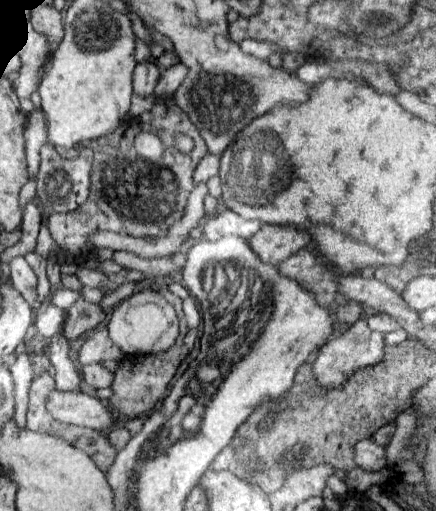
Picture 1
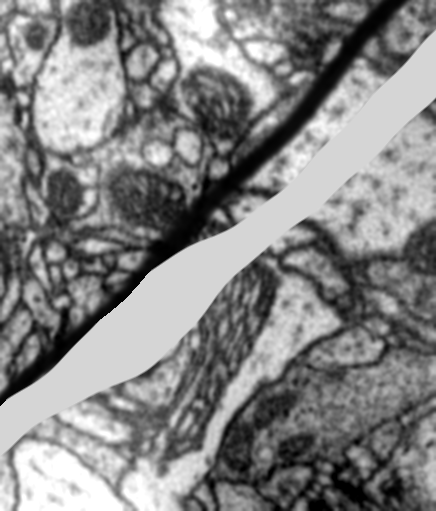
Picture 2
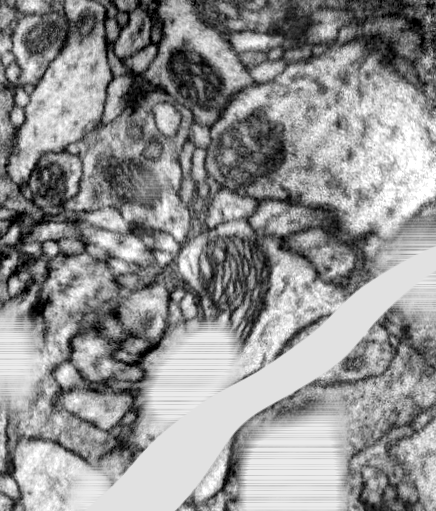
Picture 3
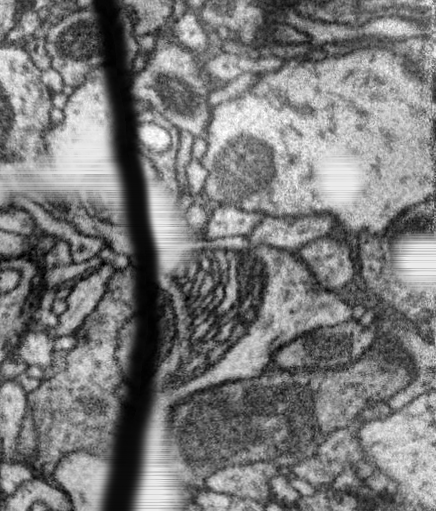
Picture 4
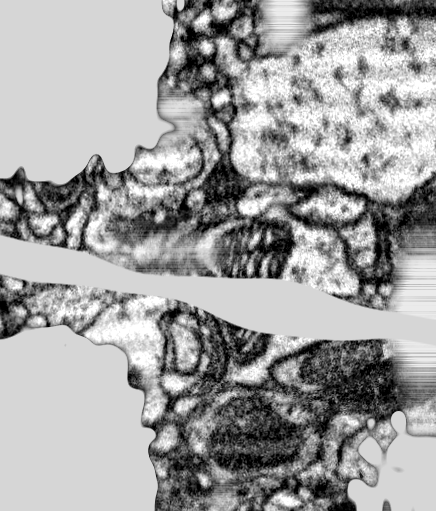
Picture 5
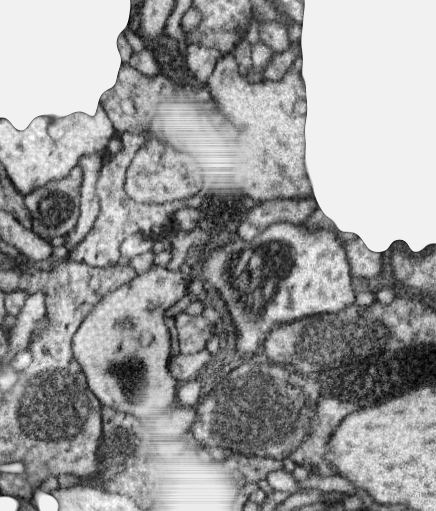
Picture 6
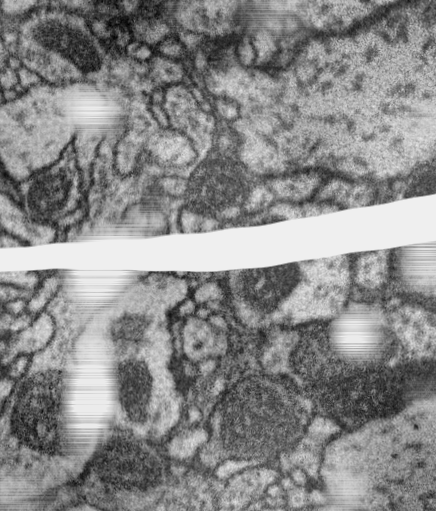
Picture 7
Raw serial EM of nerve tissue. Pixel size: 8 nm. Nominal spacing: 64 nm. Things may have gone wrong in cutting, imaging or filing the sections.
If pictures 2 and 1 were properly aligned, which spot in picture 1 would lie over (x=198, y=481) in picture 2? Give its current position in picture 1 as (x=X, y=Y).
(x=191, y=471)

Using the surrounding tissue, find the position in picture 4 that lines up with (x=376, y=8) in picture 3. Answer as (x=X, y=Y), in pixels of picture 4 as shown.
(x=372, y=28)

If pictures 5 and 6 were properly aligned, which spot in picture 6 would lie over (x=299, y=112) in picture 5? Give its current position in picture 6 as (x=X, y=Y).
(x=297, y=135)

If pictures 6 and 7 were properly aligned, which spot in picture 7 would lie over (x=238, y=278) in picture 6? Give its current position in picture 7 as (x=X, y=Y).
(x=240, y=292)

